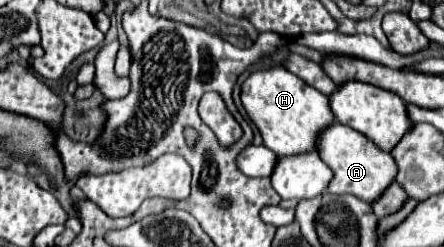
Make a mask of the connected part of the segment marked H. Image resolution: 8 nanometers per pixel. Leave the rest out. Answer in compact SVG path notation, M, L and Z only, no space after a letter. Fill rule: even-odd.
M280 66L264 72L254 72L242 84L242 104L252 122L260 128L264 146L280 158L316 152L320 134L336 122L334 112L328 106L328 96L320 94L316 88L308 86Z

